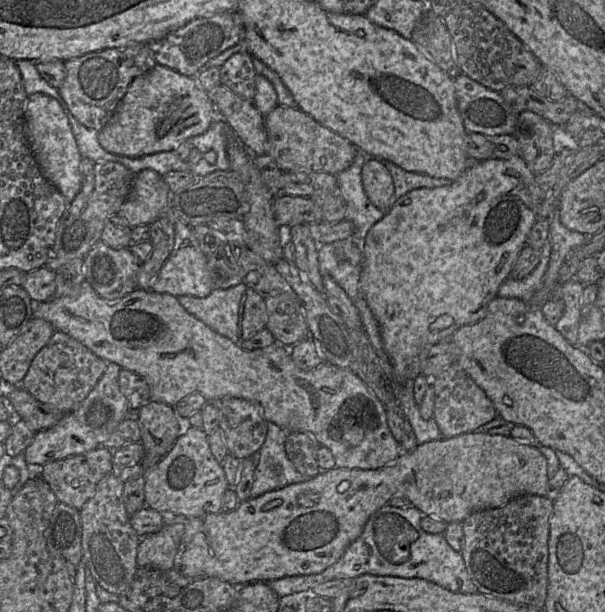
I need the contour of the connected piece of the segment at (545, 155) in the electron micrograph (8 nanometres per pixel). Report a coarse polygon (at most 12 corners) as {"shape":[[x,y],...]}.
{"shape":[[522,111],[513,136],[534,173],[554,156],[553,125]]}

